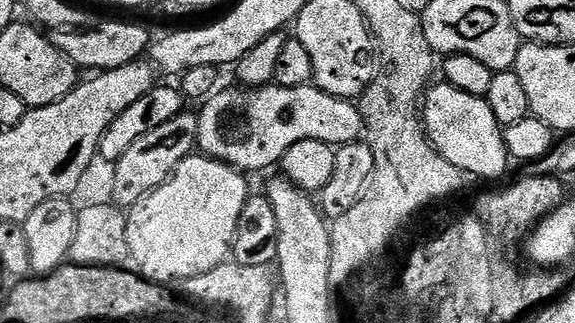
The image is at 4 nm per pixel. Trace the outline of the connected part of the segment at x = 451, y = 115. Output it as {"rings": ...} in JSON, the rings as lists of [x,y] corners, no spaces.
{"rings":[[[435,83],[426,90],[422,98],[421,116],[432,147],[465,175],[471,176],[472,173],[475,177],[495,181],[506,171],[509,158],[503,138],[504,126],[493,119],[493,111],[489,111],[486,97],[465,95],[465,91],[457,91],[457,87]]]}

